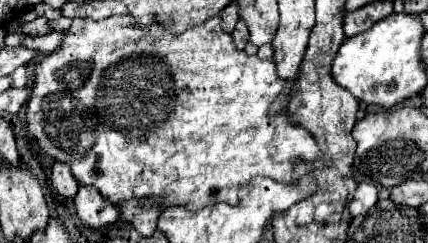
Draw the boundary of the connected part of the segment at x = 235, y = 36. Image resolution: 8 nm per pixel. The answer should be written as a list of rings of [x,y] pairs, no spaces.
[[[242,20],[236,24],[236,30],[232,32],[232,40],[234,40],[234,46],[238,50],[244,50],[244,46],[248,42],[248,28],[246,28],[246,24]]]

